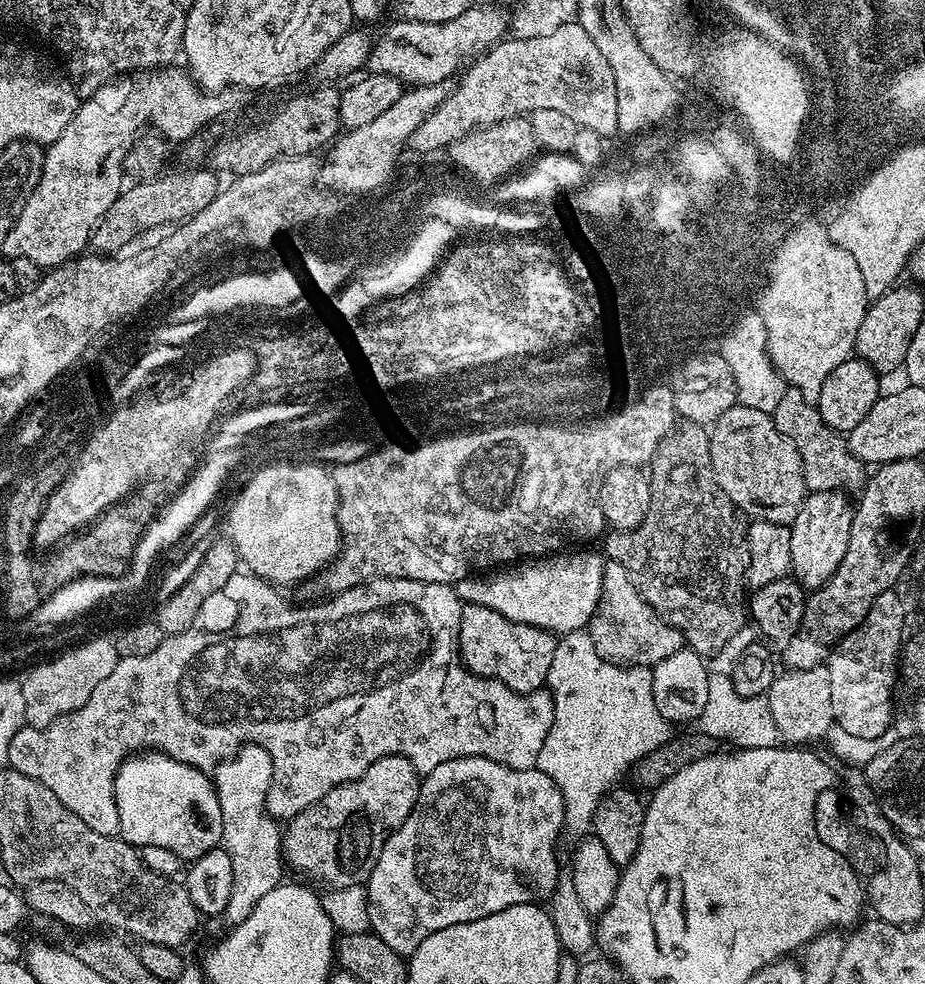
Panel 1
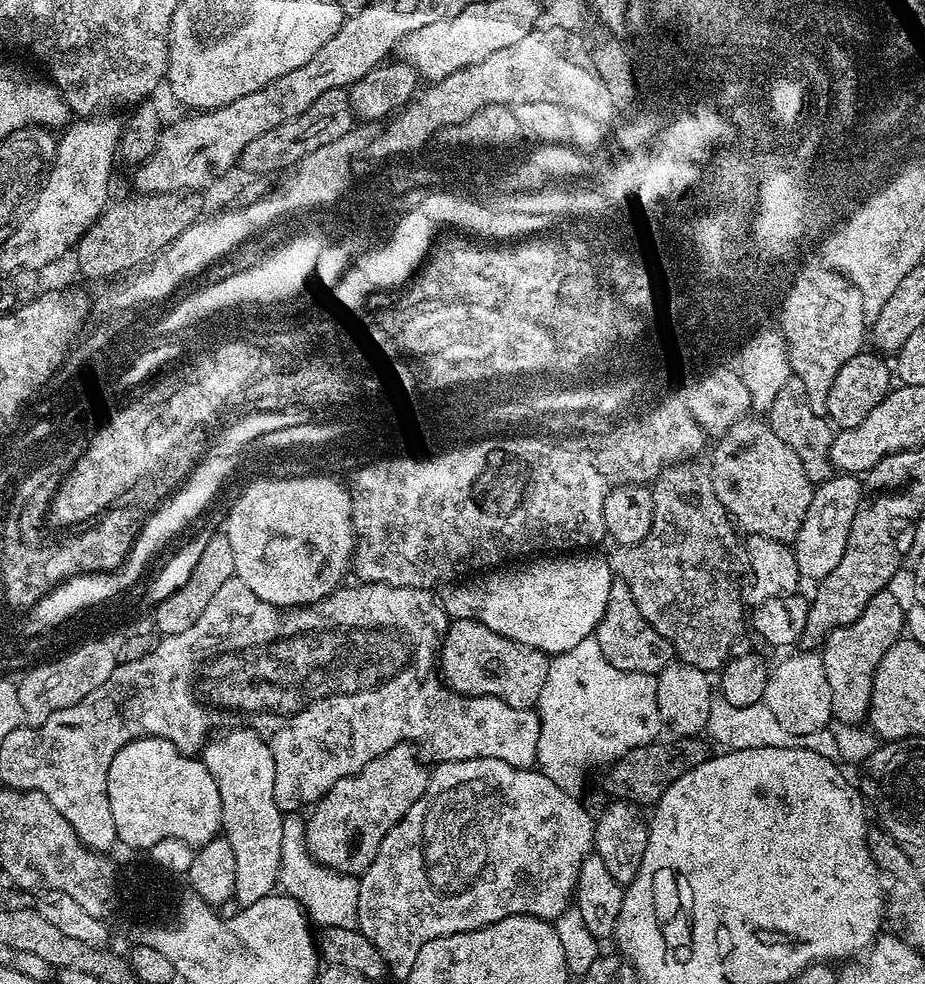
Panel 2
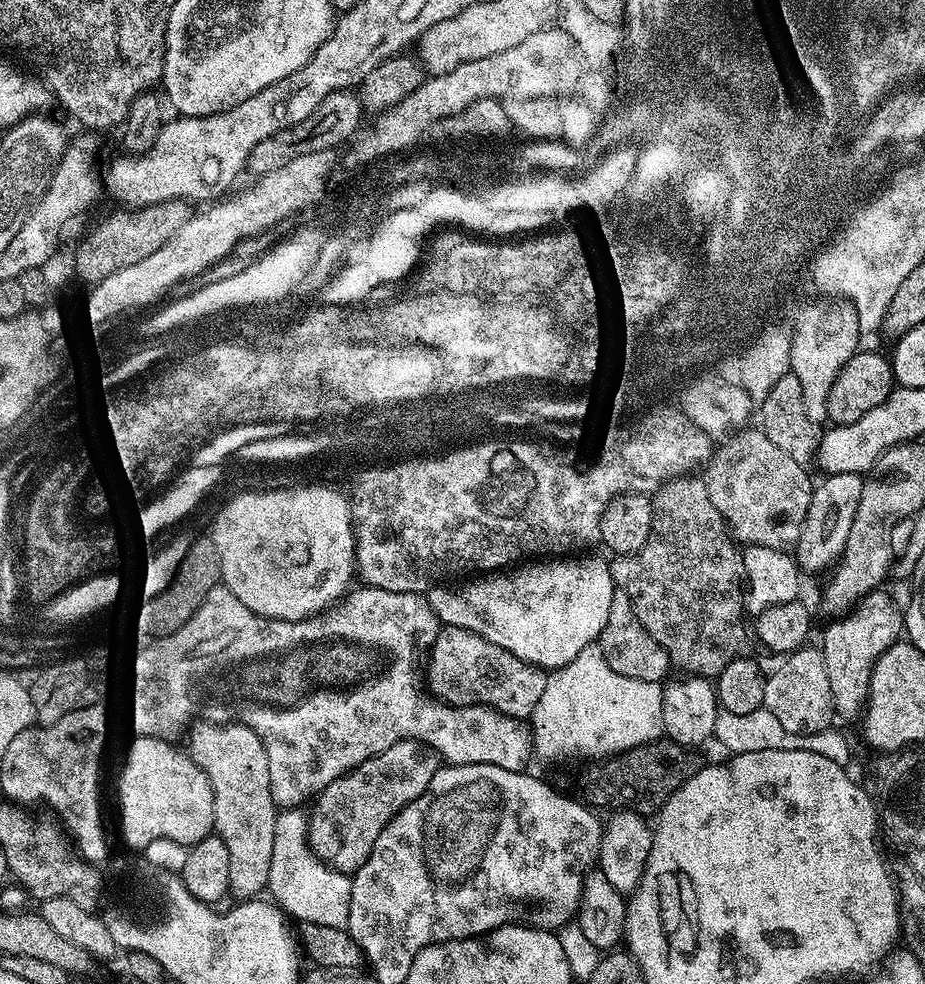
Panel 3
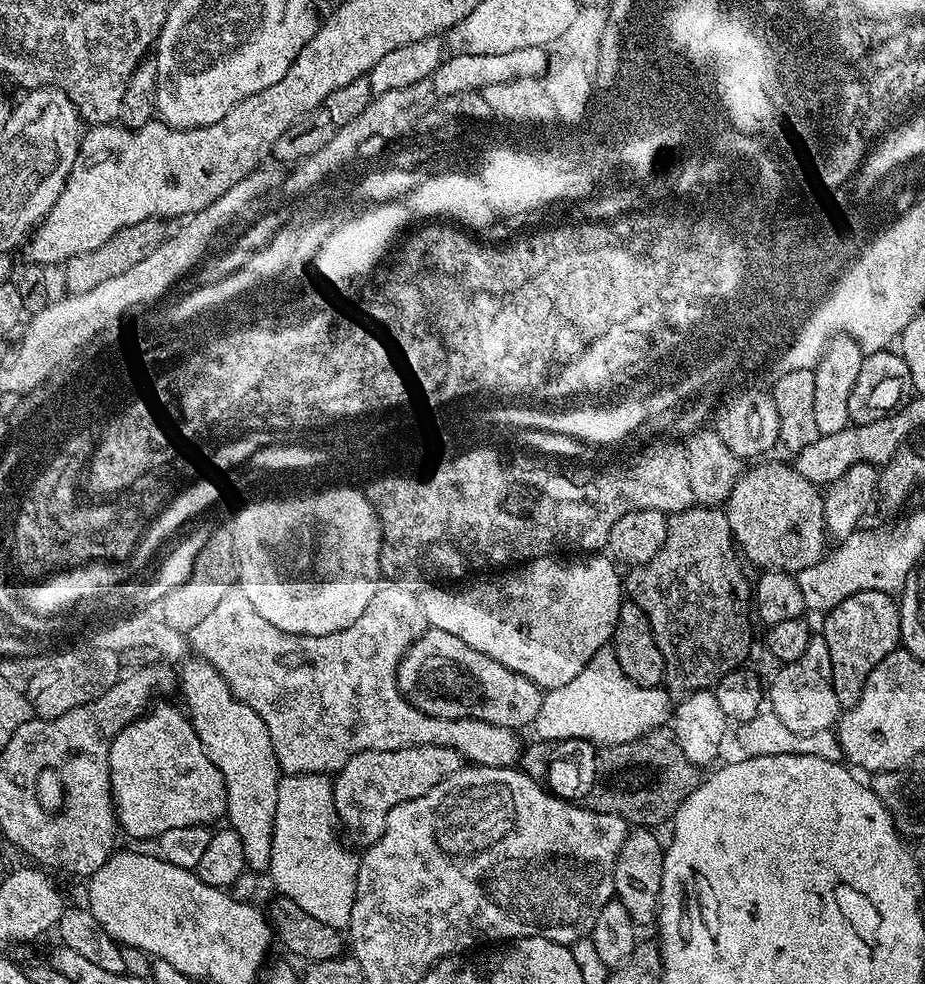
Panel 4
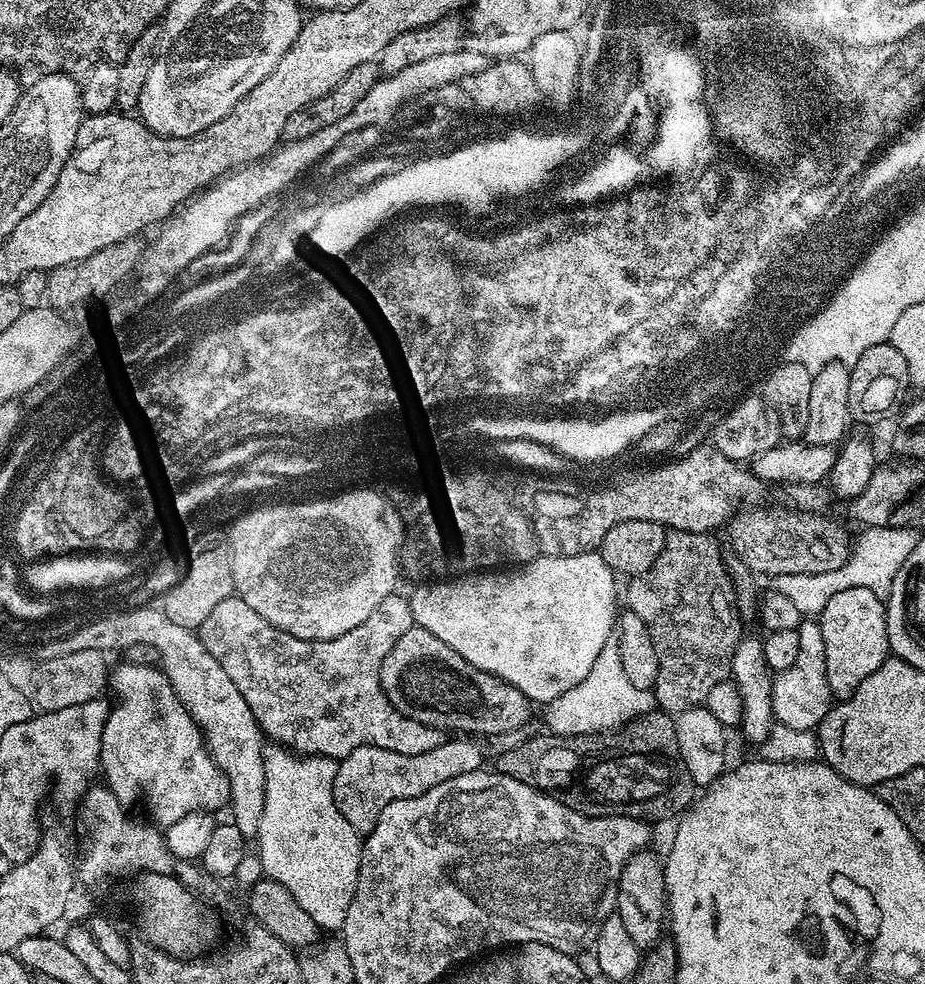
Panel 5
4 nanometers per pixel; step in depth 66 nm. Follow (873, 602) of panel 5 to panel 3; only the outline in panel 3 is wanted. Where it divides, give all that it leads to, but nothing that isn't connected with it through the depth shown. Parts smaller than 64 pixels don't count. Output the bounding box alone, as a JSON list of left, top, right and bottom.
[822,590,904,720]

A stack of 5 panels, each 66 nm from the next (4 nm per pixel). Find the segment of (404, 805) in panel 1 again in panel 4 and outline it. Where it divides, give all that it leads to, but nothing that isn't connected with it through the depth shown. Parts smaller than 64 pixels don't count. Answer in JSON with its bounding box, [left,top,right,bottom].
[332,744,462,849]

